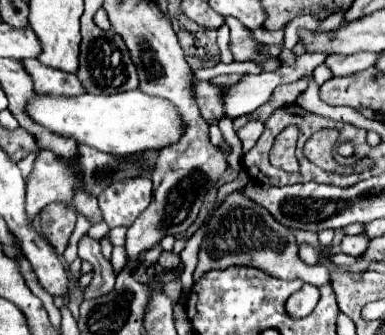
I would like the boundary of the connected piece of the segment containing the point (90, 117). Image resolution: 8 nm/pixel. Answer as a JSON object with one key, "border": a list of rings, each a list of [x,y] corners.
{"border":[[[123,91],[123,93],[113,94],[91,94],[79,95],[79,97],[53,97],[53,95],[35,95],[29,105],[27,105],[29,117],[43,125],[45,129],[73,137],[83,145],[89,145],[93,149],[99,149],[103,153],[113,153],[113,155],[133,155],[133,153],[143,153],[143,151],[161,151],[167,145],[173,145],[173,141],[183,135],[183,119],[179,117],[179,109],[171,105],[167,99],[161,97],[151,97],[145,95],[143,91]]]}

